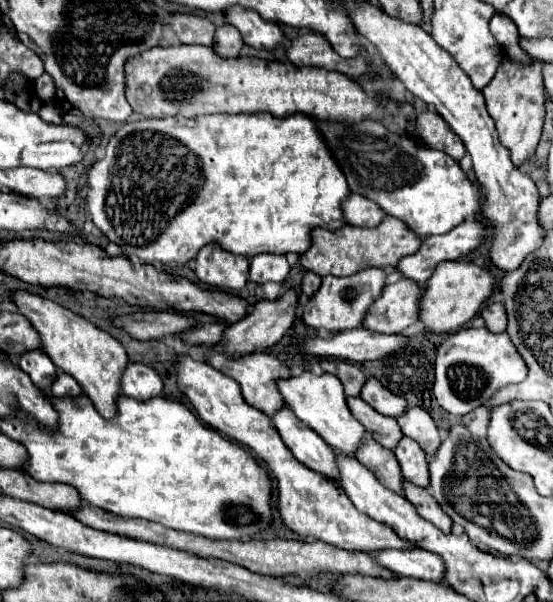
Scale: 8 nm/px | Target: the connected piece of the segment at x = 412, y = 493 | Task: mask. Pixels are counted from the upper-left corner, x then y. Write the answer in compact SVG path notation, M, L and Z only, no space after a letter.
M403 479L403 493L405 497L413 503L413 507L417 509L417 513L425 519L431 521L435 527L439 527L443 533L451 531L451 519L449 515L443 513L443 509L437 505L437 501L429 495L427 489L421 489L419 485L411 485L411 481Z

